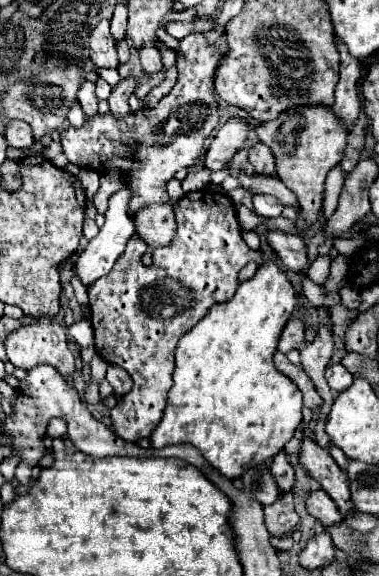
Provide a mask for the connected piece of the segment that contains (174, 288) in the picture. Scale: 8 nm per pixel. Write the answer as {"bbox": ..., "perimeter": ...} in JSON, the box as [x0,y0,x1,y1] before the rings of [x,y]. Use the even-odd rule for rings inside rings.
{"bbox":[89,191,261,443],"perimeter":[[[217,191],[187,193],[185,197],[181,197],[177,201],[177,205],[173,207],[173,213],[175,213],[175,221],[177,221],[175,237],[169,245],[151,249],[153,263],[149,267],[145,267],[141,263],[141,257],[145,253],[149,253],[147,245],[143,245],[143,241],[139,241],[139,237],[131,237],[125,253],[117,259],[111,273],[101,277],[89,289],[91,325],[95,329],[95,349],[101,355],[101,359],[105,359],[109,365],[123,367],[133,379],[131,391],[125,393],[121,397],[121,401],[111,409],[111,423],[113,423],[115,435],[119,435],[121,439],[125,439],[129,443],[147,439],[149,433],[155,429],[155,425],[161,419],[161,413],[163,413],[165,401],[167,401],[167,393],[173,385],[173,379],[171,379],[173,365],[175,365],[173,351],[175,351],[181,335],[185,335],[191,327],[195,327],[213,305],[225,303],[235,295],[237,285],[239,285],[239,279],[237,279],[239,271],[249,261],[257,261],[257,263],[261,261],[261,253],[251,251],[247,247],[247,243],[243,241],[241,229],[239,229],[235,211],[233,211],[233,203],[223,193],[217,193]],[[209,207],[215,213],[217,211],[223,213],[223,217],[225,217],[223,227],[221,227],[221,223],[219,223],[219,227],[215,227],[213,221],[209,221],[209,219],[213,219],[213,215],[209,215]]]}

